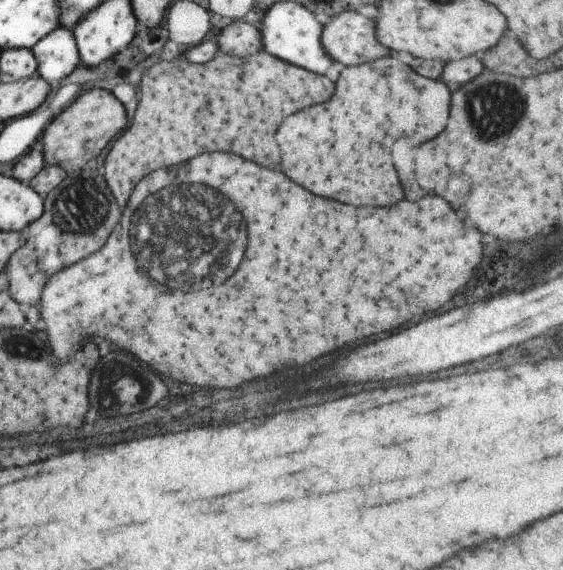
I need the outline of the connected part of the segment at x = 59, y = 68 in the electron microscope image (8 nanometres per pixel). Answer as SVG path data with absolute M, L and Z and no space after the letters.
M62 26L45 35L31 49L37 61L37 71L49 85L64 81L81 64L72 28Z

